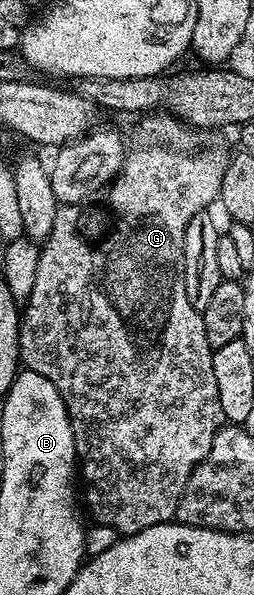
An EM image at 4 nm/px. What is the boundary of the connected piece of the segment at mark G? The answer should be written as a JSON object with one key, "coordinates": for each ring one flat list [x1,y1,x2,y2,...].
{"coordinates":[[147,115,142,118,143,121,135,129,135,134,132,135,131,141,129,137,130,148,126,150,123,158,123,169,116,175,115,180,110,185,102,190,103,198,100,201,87,201,82,203,63,203,60,204,57,211,57,217,53,219,53,231,48,235,46,241,42,242,39,250,39,262,37,263,37,279,33,283,33,295,29,295,29,299,22,306,21,320,19,322,19,359,26,368,37,371,37,375,45,375,45,379,49,379,53,383,53,387,57,387,57,391,61,395,61,399,67,408,67,414,71,420,73,427,73,439,75,440,75,455,77,458,77,469,81,474,81,481,87,484,87,501,85,497,85,505,91,508,91,513,95,516,94,520,101,525,113,527,121,535,128,533,140,533,149,527,157,527,158,525,168,524,174,518,177,511,177,503,181,499,181,495,185,491,185,483,189,483,189,475,201,463,201,459,205,459,205,455,209,455,209,447,213,447,213,439,217,435,219,428,224,425,223,412,221,411,221,399,217,395,217,378,213,376,213,350,209,339,205,339,205,323,203,322,203,314,200,310,193,307,193,303,189,303,189,295,185,295,185,255,183,254,183,240,185,239,185,227,189,227,189,219,193,219,193,215,204,212,207,205,215,205,219,200,219,192,221,191,221,179,225,175,225,167,229,160,229,153,226,153,219,145,207,145,208,134,200,131,185,121,179,120,177,117,170,115]]}

